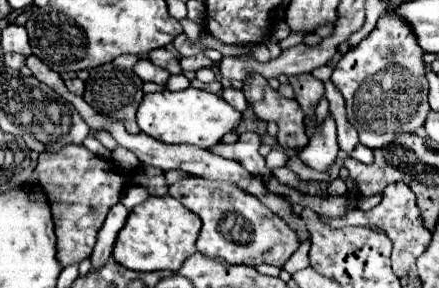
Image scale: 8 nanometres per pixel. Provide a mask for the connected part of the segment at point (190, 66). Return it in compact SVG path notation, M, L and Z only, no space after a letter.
M202 52L196 56L181 58L179 63L183 71L191 72L196 72L202 68L212 68L213 66L213 62Z

